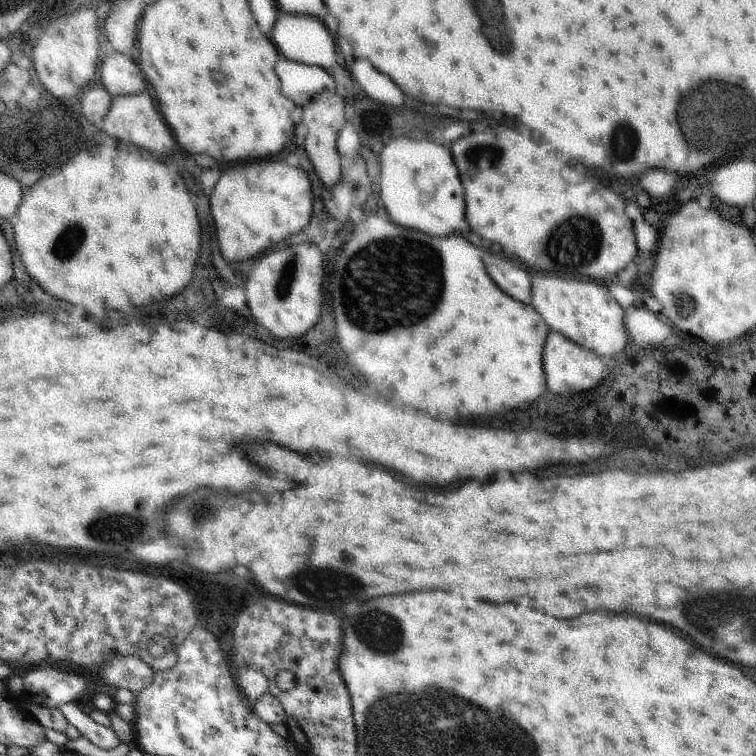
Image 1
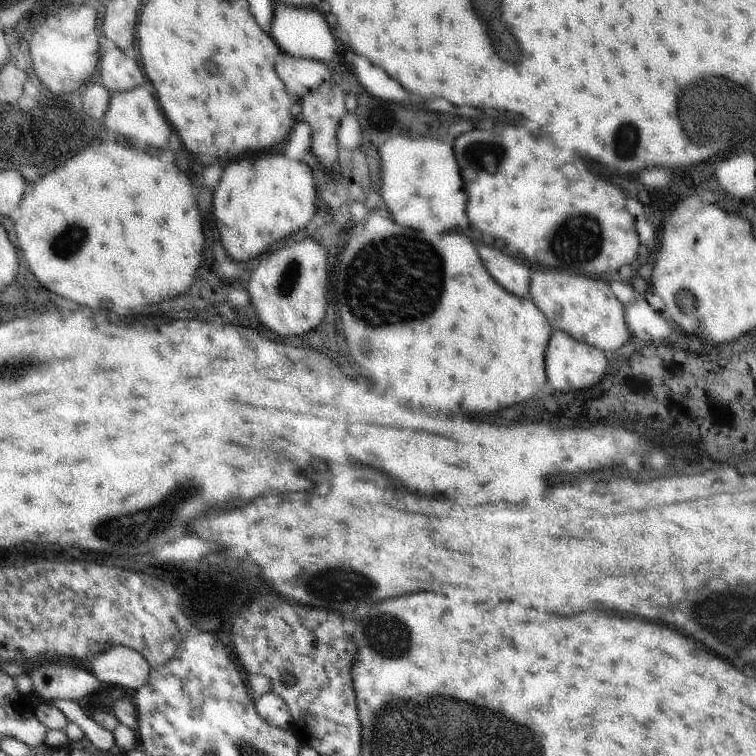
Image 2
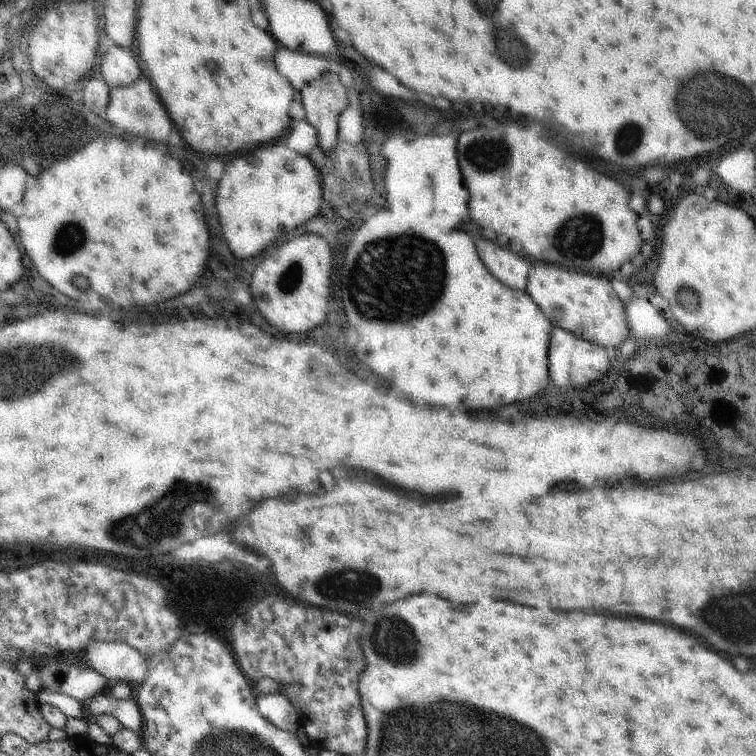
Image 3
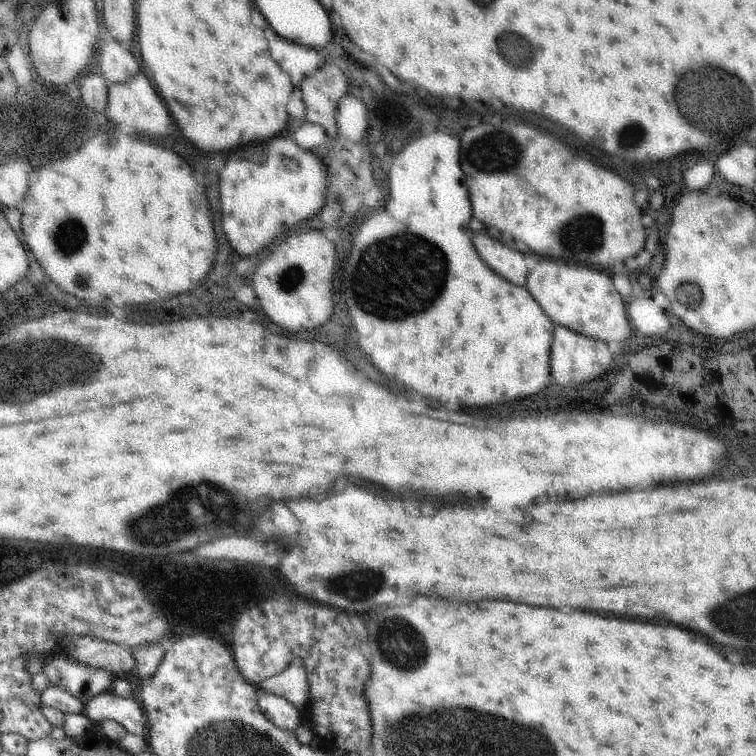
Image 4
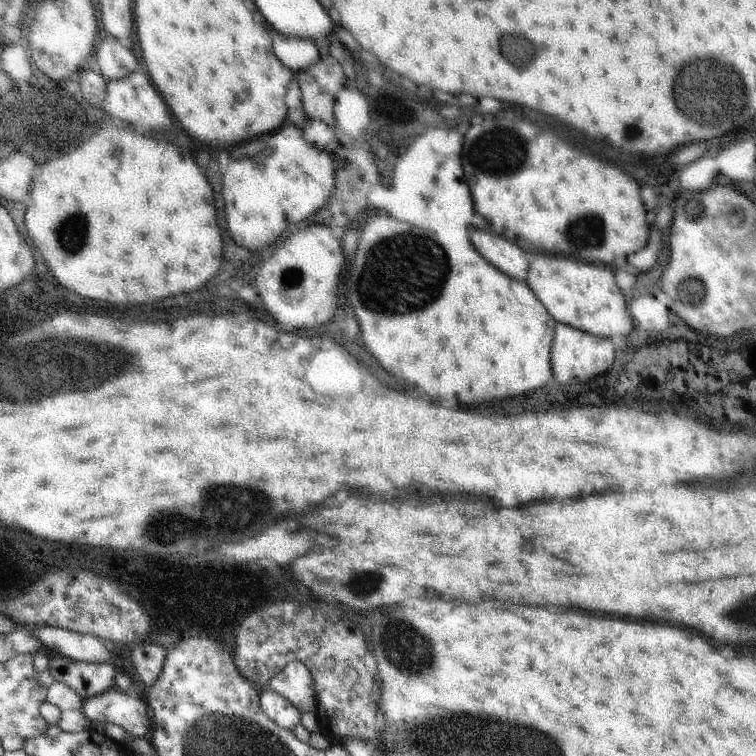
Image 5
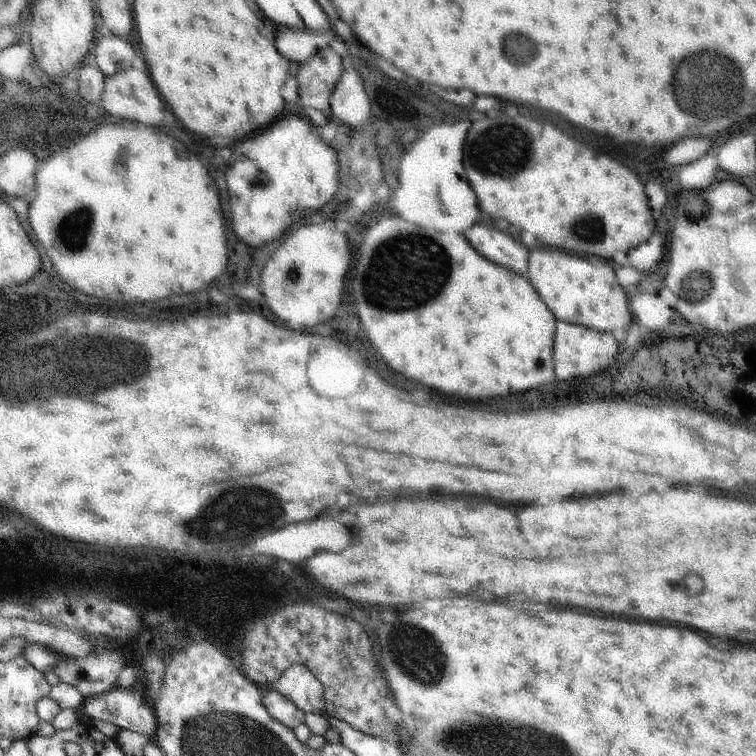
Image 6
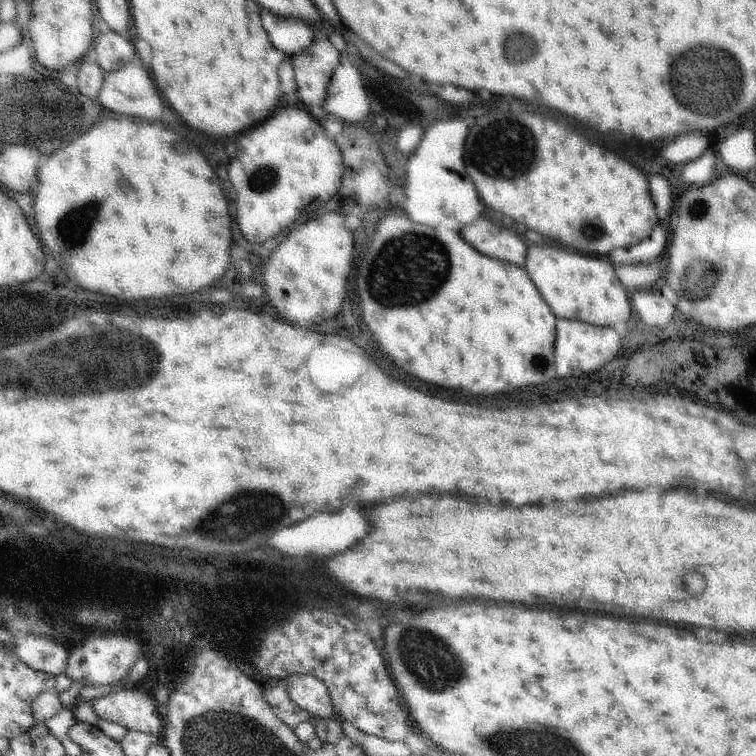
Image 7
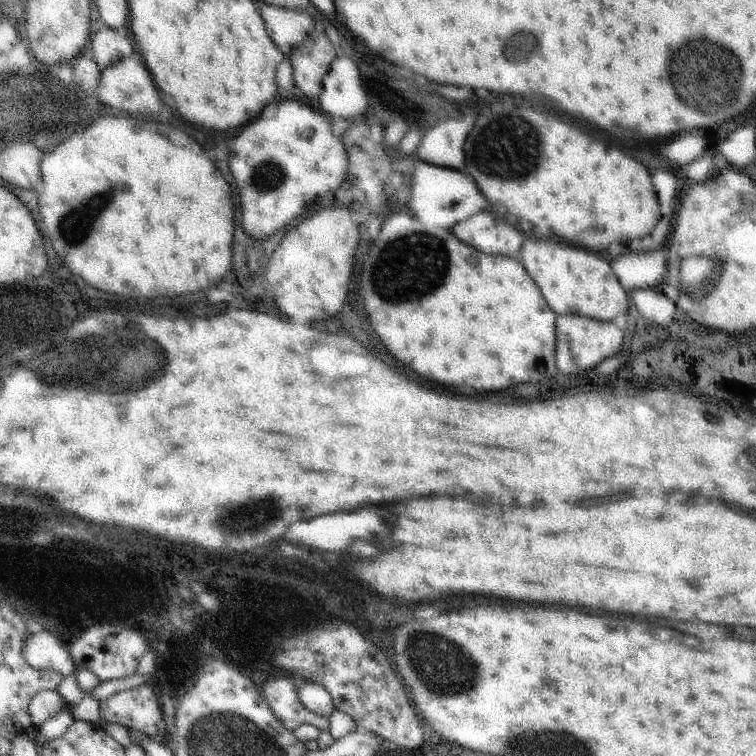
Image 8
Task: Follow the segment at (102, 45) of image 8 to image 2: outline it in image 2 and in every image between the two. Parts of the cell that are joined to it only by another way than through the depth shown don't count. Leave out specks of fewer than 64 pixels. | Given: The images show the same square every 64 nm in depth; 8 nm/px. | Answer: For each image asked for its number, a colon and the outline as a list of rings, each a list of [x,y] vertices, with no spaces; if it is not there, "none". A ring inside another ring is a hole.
2: [[[109,50],[99,64],[99,80],[111,94],[137,90],[143,84],[143,74],[133,58],[123,50]]]
3: [[[109,46],[103,50],[103,60],[99,62],[99,70],[95,72],[111,90],[133,86],[141,72],[133,54],[121,46]]]
4: [[[111,40],[103,44],[95,72],[101,74],[107,84],[123,84],[139,74],[139,66],[127,46]]]
5: [[[107,38],[107,40],[101,40],[93,66],[103,74],[103,78],[107,82],[115,82],[115,80],[121,80],[121,78],[129,76],[131,72],[135,72],[139,64],[133,58],[131,50],[127,50],[125,42]]]
6: [[[101,36],[93,52],[93,64],[103,72],[105,78],[121,74],[131,68],[135,52],[131,46],[119,36]]]
7: [[[109,32],[109,34],[99,34],[99,38],[95,40],[95,48],[93,52],[93,62],[99,64],[99,68],[109,74],[119,70],[125,64],[131,64],[131,60],[137,56],[135,48],[121,38],[121,34]]]

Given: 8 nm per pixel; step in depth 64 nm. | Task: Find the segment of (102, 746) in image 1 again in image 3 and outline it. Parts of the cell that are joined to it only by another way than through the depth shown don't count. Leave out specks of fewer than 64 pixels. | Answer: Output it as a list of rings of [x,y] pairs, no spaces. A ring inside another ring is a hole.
[[[47,690],[45,692],[41,692],[41,694],[37,694],[39,696],[39,704],[53,704],[53,706],[57,706],[69,720],[73,718],[73,720],[83,720],[85,722],[85,728],[87,728],[87,738],[91,740],[91,742],[95,742],[95,744],[99,744],[99,746],[109,746],[111,744],[111,736],[101,728],[101,726],[97,726],[97,724],[89,724],[85,718],[83,718],[83,714],[81,714],[81,704],[75,700],[75,698],[71,698],[71,696],[67,696],[67,694],[47,694]]]

